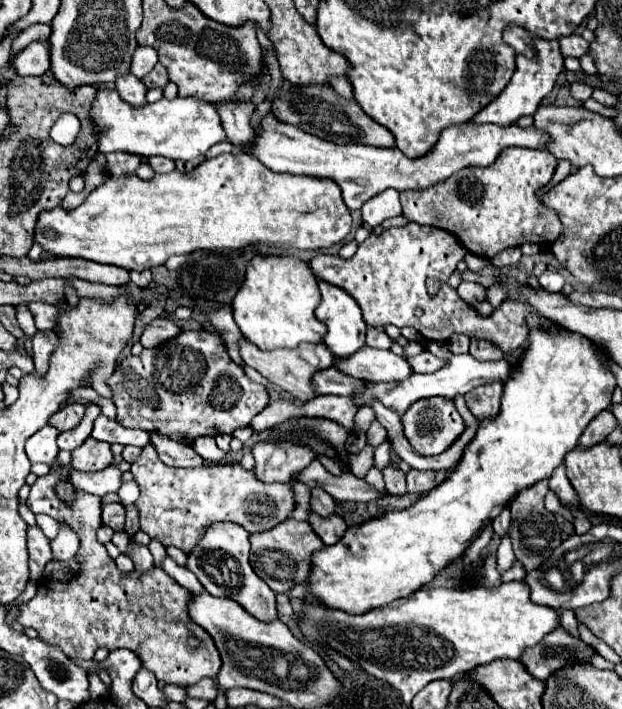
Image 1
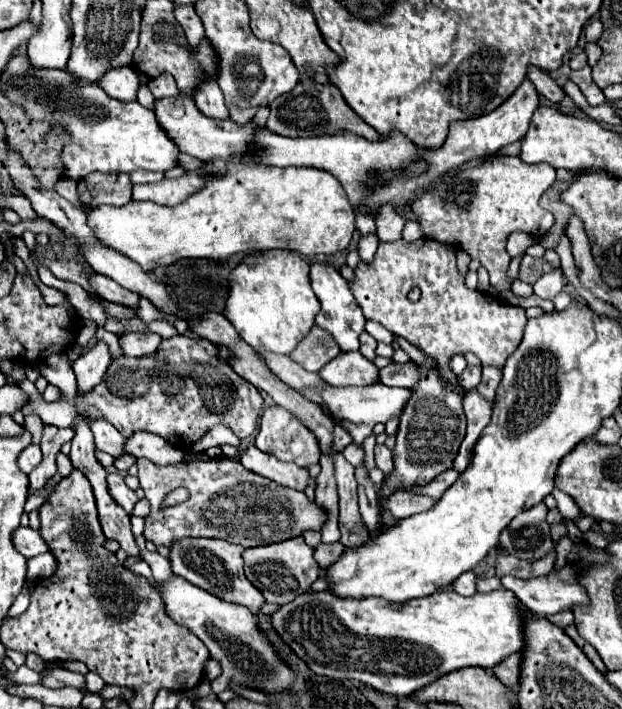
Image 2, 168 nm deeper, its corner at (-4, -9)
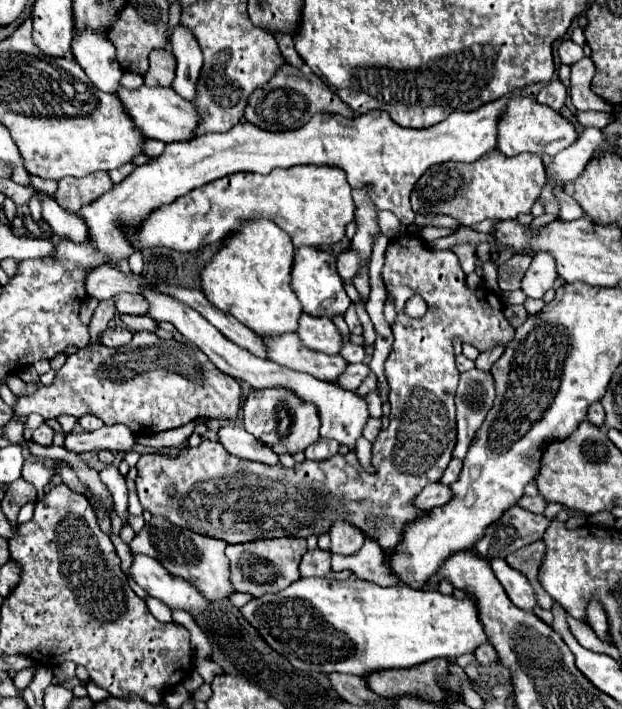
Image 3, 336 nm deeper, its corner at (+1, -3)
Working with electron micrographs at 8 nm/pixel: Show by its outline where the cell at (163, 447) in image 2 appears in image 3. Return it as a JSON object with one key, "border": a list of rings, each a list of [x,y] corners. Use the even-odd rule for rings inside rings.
{"border":[[[124,424],[102,426],[96,432],[68,434],[64,440],[64,448],[82,454],[88,450],[110,450],[110,452],[128,452],[138,446],[136,434]]]}

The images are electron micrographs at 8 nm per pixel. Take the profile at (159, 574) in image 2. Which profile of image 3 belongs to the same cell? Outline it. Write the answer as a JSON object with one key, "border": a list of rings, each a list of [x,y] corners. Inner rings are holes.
{"border":[[[112,464],[112,466],[106,466],[102,472],[102,482],[108,486],[108,490],[112,492],[112,498],[114,498],[114,510],[118,512],[118,516],[122,518],[124,526],[128,526],[128,490],[126,490],[126,482],[122,478],[122,474],[118,472],[118,468]]]}

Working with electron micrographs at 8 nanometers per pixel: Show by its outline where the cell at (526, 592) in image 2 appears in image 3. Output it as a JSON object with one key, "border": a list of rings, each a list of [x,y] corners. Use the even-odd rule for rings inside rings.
{"border":[[[502,558],[492,560],[492,570],[500,580],[500,584],[504,586],[508,598],[514,602],[514,606],[518,606],[520,610],[534,610],[534,606],[538,604],[536,594],[524,574],[510,568]]]}

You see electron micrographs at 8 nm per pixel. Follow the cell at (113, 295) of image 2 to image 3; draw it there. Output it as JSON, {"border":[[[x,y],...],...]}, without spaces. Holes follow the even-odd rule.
{"border":[[[122,292],[114,296],[114,300],[116,300],[116,310],[120,314],[146,314],[148,312],[148,302],[140,294]]]}

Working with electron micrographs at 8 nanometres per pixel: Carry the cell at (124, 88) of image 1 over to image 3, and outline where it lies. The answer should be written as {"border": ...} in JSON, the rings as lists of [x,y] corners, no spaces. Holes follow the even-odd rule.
{"border":[[[78,32],[72,40],[72,52],[98,90],[116,92],[120,88],[120,76],[124,72],[110,40],[96,32]]]}

